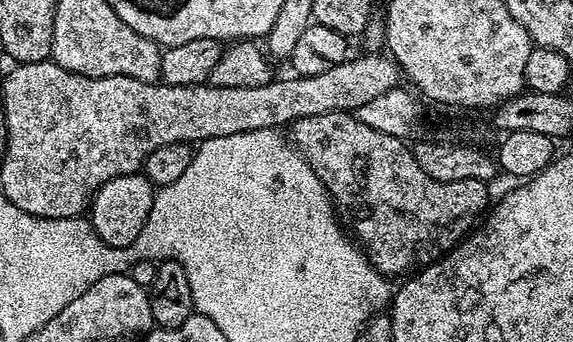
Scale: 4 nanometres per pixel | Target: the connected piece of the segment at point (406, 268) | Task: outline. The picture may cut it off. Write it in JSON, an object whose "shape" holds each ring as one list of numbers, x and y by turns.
{"shape":[[331,112,295,120,290,132,291,143,326,186,337,213,350,225,351,235,362,245,373,266,389,278,415,273,439,260,477,227,489,207,489,185,485,181,438,182,430,178,430,174,418,166,411,147,401,137,382,134,382,130,366,126,366,122,358,122,351,112]]}

